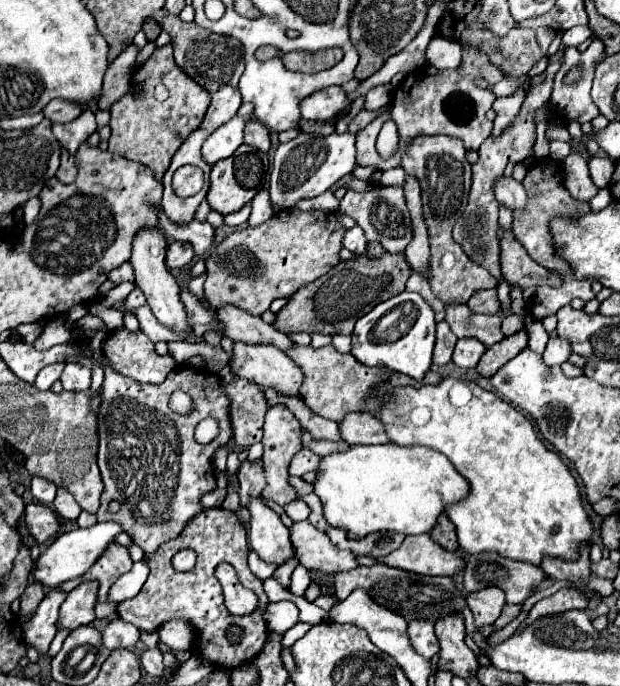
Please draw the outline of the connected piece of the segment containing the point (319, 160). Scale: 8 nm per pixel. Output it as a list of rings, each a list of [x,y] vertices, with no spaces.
[[[301,132],[287,144],[279,144],[273,156],[271,172],[271,202],[279,208],[293,208],[299,200],[315,198],[329,190],[337,180],[351,174],[355,168],[355,134],[317,136]]]

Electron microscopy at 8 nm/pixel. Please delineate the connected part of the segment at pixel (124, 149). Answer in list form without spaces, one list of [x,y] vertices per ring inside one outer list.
[[[171,44],[155,48],[153,56],[139,66],[132,80],[130,88],[137,90],[129,89],[125,97],[111,106],[109,152],[141,162],[149,166],[157,178],[163,178],[183,138],[187,138],[187,134],[191,134],[203,120],[211,98],[199,84],[191,82],[179,66],[175,66]]]

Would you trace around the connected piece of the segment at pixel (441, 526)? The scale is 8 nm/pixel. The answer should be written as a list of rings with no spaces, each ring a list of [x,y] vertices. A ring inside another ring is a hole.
[[[443,514],[439,516],[439,522],[435,526],[435,530],[431,530],[431,538],[443,546],[445,550],[449,552],[455,552],[459,546],[457,546],[457,536],[455,536],[455,528],[453,528],[453,522]]]

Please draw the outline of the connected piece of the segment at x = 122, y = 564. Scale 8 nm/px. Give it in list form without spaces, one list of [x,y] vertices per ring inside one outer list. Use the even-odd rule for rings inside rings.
[[[111,544],[107,548],[107,554],[103,554],[103,558],[99,558],[99,562],[95,562],[95,566],[83,576],[83,578],[75,578],[63,584],[65,592],[71,592],[75,586],[79,586],[85,580],[99,580],[99,602],[107,602],[109,596],[109,588],[111,584],[115,584],[115,580],[123,574],[127,574],[133,566],[133,560],[129,556],[127,546],[121,544]]]

